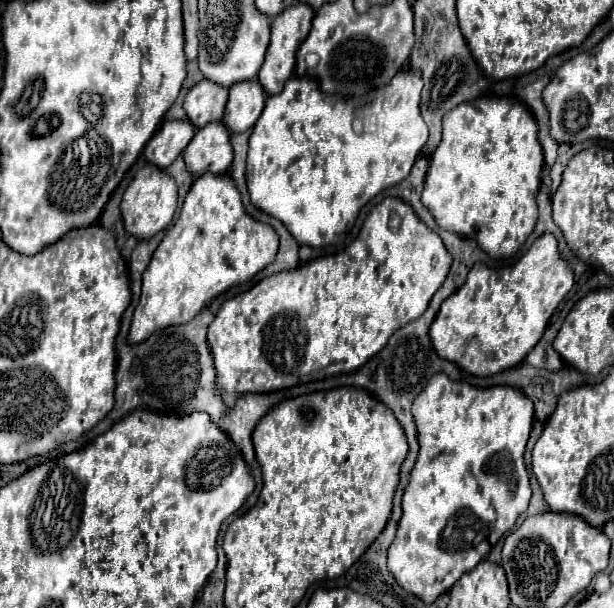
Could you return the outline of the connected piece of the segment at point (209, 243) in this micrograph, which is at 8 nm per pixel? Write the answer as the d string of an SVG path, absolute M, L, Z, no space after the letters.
M204 173L194 179L180 217L166 231L142 275L142 295L134 309L128 343L138 345L150 333L170 325L192 321L216 295L250 281L270 265L278 253L276 231L252 219L240 201L240 193L230 175Z

